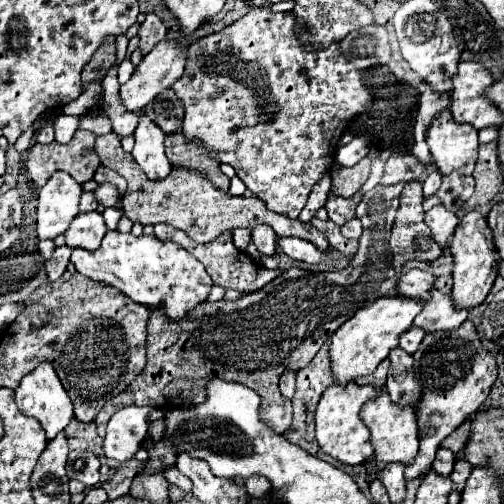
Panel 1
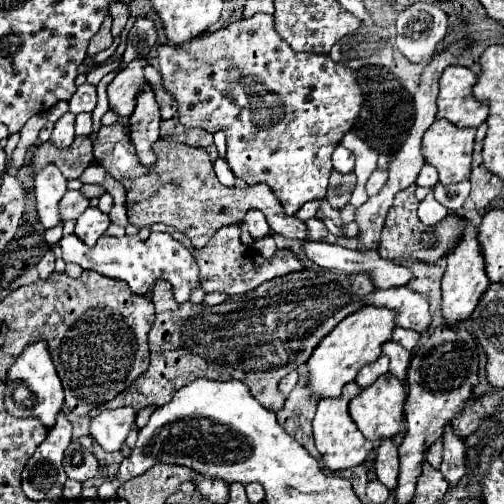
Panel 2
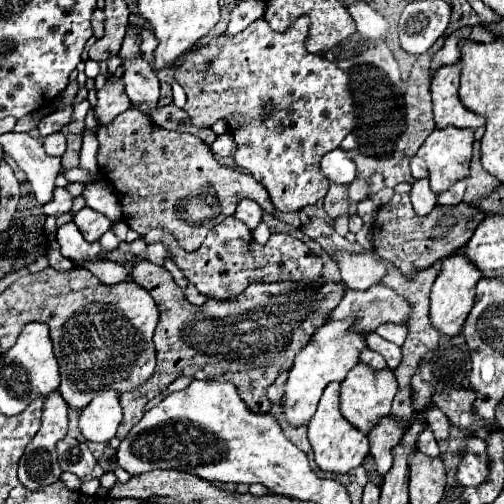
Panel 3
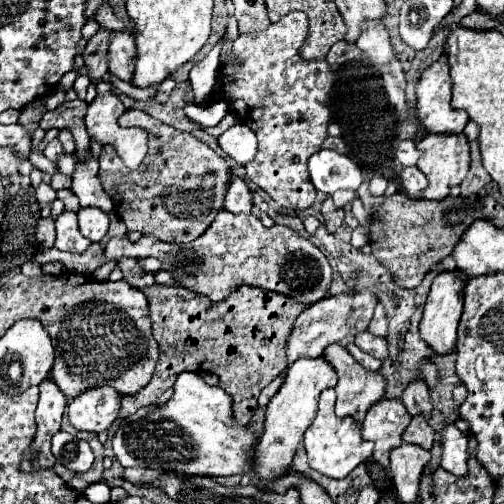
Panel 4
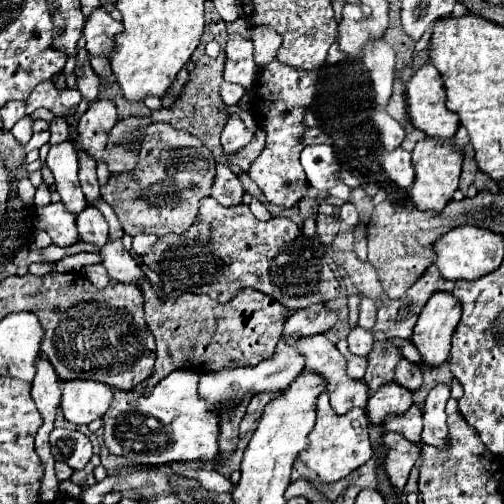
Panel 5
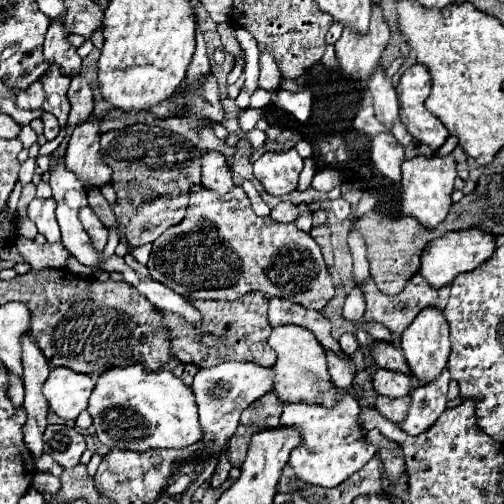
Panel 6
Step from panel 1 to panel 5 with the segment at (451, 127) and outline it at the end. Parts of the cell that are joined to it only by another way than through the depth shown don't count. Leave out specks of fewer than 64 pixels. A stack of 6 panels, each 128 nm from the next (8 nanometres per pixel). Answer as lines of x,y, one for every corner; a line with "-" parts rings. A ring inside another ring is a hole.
426,138
418,142
416,148
412,150
412,166
416,172
416,178
414,178
414,184
410,186
410,202
416,204
416,208
422,212
442,212
458,188
458,178
462,168
462,150
454,150
452,144
454,140
436,142
432,138

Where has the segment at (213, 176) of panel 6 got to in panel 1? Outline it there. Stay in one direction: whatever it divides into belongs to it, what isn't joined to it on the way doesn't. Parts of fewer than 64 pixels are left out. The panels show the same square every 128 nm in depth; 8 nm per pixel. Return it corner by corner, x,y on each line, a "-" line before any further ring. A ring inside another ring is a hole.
260,224
252,230
252,242
260,254
276,254
274,238
276,238
276,234
268,224

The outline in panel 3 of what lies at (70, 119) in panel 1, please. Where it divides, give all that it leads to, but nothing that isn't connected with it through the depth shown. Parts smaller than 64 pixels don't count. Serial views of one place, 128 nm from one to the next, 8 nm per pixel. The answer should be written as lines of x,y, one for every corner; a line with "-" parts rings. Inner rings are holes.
54,132
54,134
46,136
44,150
49,156
62,156
64,148
66,148
66,136
62,132

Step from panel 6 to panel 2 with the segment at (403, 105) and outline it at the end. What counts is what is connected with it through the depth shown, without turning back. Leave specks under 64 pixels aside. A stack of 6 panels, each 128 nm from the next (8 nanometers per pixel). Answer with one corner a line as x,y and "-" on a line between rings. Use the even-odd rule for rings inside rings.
448,66
440,76
438,120
450,120
460,128
478,128
486,122
488,108
472,96
476,74
464,66

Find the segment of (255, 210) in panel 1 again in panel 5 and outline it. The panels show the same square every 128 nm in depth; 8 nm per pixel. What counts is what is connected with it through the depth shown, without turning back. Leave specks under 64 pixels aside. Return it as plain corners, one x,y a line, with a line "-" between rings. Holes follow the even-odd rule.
124,118
110,130
108,140
112,146
124,142
130,132
144,132
140,146
140,156
132,172
111,173
108,184
101,186
104,202
116,212
124,232
128,236
136,234
154,234
166,236
170,232
184,232
198,212
198,202
204,196
210,196
212,174
216,160
212,152
192,134
178,130
166,122
154,122
146,118

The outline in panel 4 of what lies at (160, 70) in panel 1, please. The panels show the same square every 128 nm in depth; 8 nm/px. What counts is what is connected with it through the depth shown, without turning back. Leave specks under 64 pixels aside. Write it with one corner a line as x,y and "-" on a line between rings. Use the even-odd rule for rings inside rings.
112,92
98,94
92,100
92,104
88,104
88,114
86,114
84,122
86,122
86,130
88,130
90,138
94,138
102,146
112,146
118,152
118,156
122,158
122,162
126,164
126,168
136,170
148,152
148,132
144,128
120,128
116,118
120,118
124,110
126,108
118,100
116,94
112,94

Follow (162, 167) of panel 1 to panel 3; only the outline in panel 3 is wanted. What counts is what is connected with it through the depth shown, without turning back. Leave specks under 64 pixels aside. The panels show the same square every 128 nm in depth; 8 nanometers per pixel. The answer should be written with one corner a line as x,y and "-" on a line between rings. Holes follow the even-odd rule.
142,56
122,58
122,68
120,80
124,82
130,102
140,110
154,108
160,98
160,82
150,64

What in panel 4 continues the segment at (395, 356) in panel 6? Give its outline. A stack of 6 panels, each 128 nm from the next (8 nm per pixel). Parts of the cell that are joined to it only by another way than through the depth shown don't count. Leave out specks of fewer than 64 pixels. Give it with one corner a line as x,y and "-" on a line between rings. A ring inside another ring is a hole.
422,378
410,380
410,382
406,384
400,400
402,400
402,404
408,408
408,412
410,412
412,416
422,414
422,416
428,418
430,412
432,412
432,404
428,402
428,400
430,400
430,396
428,396
428,386
426,386
426,382
424,382

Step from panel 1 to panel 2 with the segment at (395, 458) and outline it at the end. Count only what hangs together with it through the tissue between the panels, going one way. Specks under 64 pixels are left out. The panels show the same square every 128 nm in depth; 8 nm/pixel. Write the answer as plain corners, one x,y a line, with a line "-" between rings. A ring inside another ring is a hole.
386,372
374,384
362,388
362,392
350,400
348,412
354,420
354,424
362,430
362,434
368,440
378,442
380,438
392,438
398,432
398,426
400,426
400,420
404,414
404,410
402,410
404,400
406,400
406,390
404,390
402,382
396,376
392,376
390,372

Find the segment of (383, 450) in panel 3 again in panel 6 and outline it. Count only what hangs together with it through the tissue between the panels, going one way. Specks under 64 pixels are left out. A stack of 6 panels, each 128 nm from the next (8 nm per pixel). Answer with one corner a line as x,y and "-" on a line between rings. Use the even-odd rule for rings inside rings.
378,368
372,374
372,382
374,382
374,392
388,396
388,398
408,396
408,392
412,390
412,386
410,386
412,380
408,374
392,372
392,370
384,370
384,368

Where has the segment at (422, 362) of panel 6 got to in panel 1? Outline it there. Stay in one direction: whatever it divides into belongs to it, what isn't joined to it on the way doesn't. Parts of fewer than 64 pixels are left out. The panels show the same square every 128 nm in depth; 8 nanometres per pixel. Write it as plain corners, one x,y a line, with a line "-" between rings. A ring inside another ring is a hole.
472,210
466,212
464,218
458,222
452,242
450,242
450,252
454,258
454,270
452,270
452,278
454,278
454,286
452,286
452,302
456,308
476,308
478,304
482,304
496,280
496,266
498,266
498,252
494,248
492,242
492,232
486,224
486,218

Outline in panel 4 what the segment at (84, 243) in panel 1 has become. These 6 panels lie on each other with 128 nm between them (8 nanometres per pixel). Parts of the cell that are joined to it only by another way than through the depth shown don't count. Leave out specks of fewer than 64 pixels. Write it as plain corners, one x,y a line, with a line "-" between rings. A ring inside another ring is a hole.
80,208
78,224
80,224
80,232
88,240
100,242
108,232
108,214
102,212
100,208

